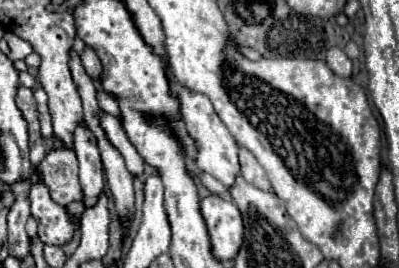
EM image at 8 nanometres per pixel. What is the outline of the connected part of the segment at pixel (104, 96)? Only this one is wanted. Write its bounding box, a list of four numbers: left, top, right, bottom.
[96,89,120,117]

